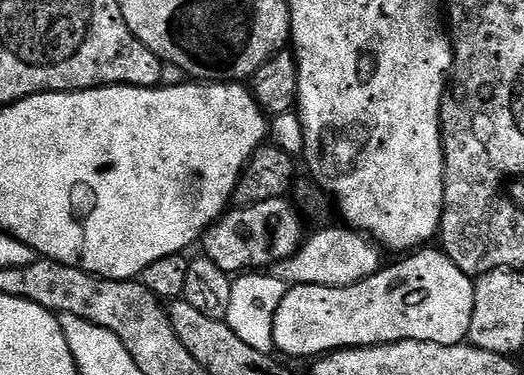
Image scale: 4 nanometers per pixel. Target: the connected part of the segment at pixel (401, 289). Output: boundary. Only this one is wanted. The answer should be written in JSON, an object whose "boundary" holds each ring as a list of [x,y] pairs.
{"boundary":[[[422,249],[403,263],[383,266],[372,277],[347,287],[290,287],[274,318],[274,345],[286,355],[321,357],[348,347],[424,341],[457,347],[469,336],[475,280],[464,274],[445,251]]]}

